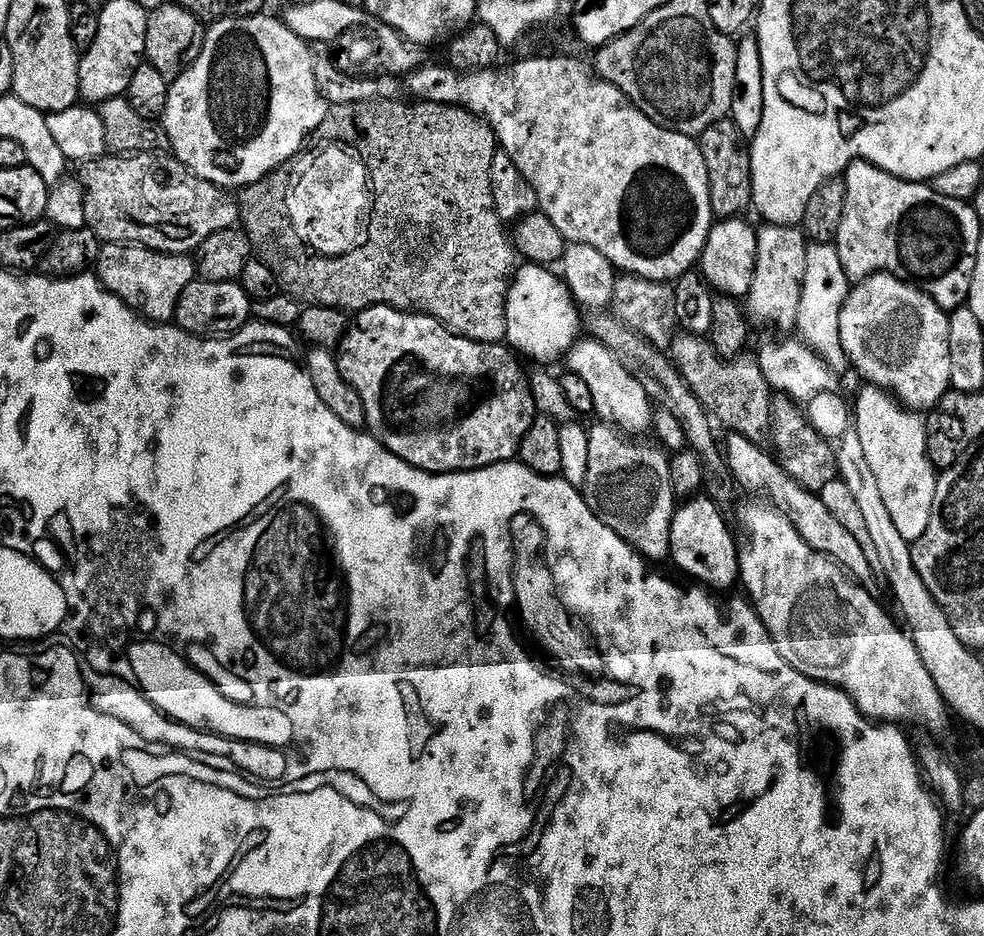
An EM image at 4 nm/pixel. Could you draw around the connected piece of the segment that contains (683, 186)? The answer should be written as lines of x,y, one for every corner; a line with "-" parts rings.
644,166
628,180
622,192
622,240
636,256
652,256
656,262
682,232
692,232
698,214
696,198
692,196
686,180
664,166

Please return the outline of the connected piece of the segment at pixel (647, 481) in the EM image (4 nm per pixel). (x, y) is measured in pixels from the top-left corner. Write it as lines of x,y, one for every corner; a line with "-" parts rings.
596,422
593,428
587,429
587,434
588,452
596,452
608,470
600,476
596,488
582,490
586,506
590,506
591,511
602,510
608,502
618,502
618,512
610,518
610,526
622,534
626,543
634,542
645,561
667,561
672,551
670,526
678,507
678,497
671,484
669,457
659,447
656,449
648,444
639,444
628,437
631,435
608,423

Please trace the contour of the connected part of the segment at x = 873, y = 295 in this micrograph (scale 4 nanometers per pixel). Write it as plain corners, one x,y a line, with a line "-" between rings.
877,272
863,277
861,284
853,283
840,310
840,337
848,355
848,363
865,376
869,385
887,390
893,397
898,394
898,384
908,382
908,374
914,374
914,356
924,334
932,334
932,320
945,312
925,292
914,284

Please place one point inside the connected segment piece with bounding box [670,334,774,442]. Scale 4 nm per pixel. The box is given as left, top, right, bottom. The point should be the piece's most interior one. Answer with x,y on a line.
735,392

